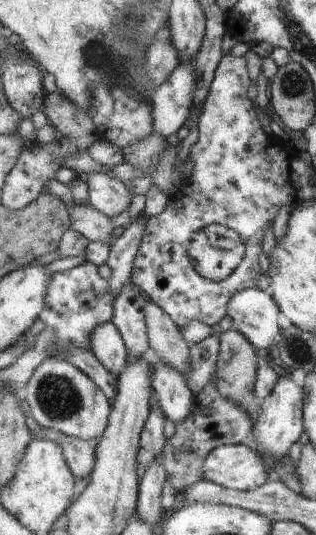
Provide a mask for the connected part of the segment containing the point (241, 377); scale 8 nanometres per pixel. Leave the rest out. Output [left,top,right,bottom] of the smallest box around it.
[216,329,260,423]

